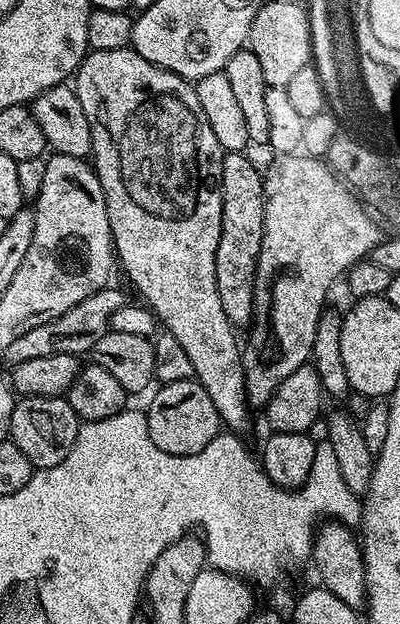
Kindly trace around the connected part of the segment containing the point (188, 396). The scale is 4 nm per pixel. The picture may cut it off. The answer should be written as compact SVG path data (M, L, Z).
M196 380L167 382L156 388L157 395L150 400L149 410L144 411L145 426L155 448L175 456L197 454L207 448L223 426L219 412L215 412L215 404L211 404L211 396L207 396Z

